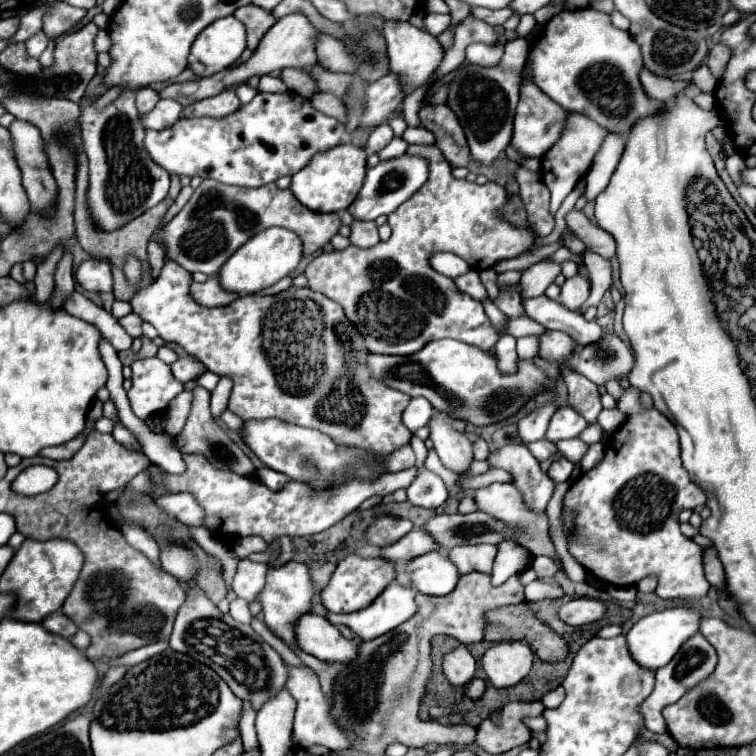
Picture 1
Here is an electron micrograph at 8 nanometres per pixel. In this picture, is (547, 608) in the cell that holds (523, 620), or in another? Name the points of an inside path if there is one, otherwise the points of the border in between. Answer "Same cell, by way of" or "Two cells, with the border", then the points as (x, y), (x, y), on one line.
Two cells, with the border (525, 602), (525, 604), (527, 604), (527, 606), (529, 607), (529, 610), (542, 623), (549, 625), (554, 631), (556, 631), (556, 633), (568, 637)

